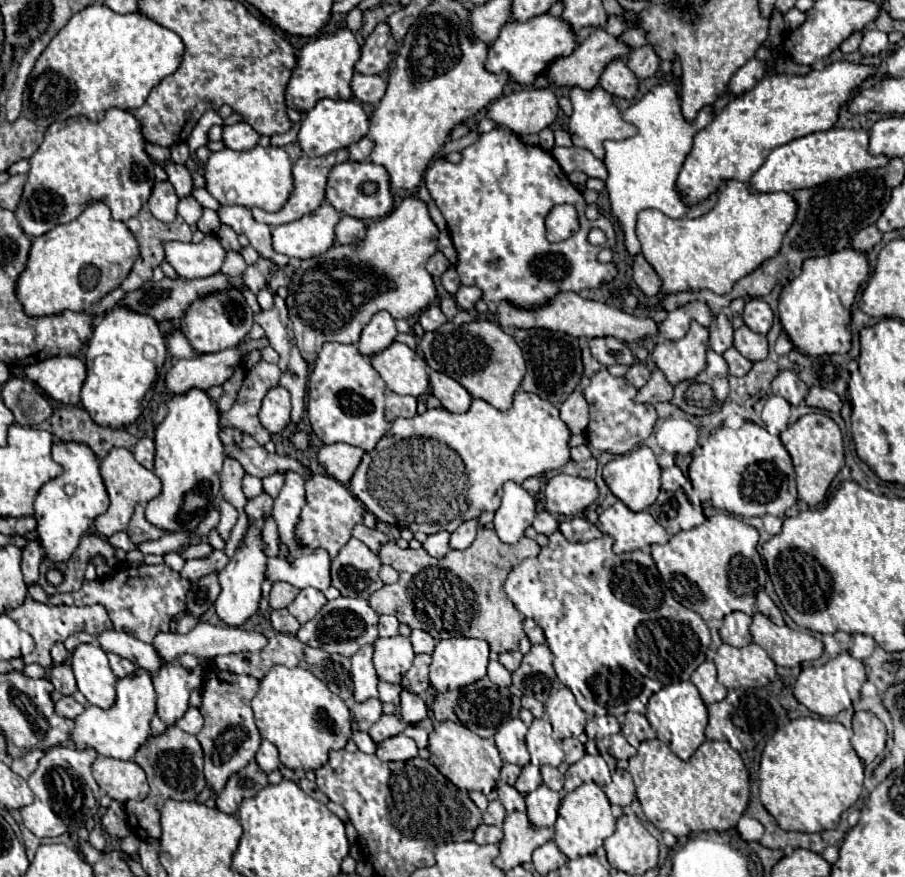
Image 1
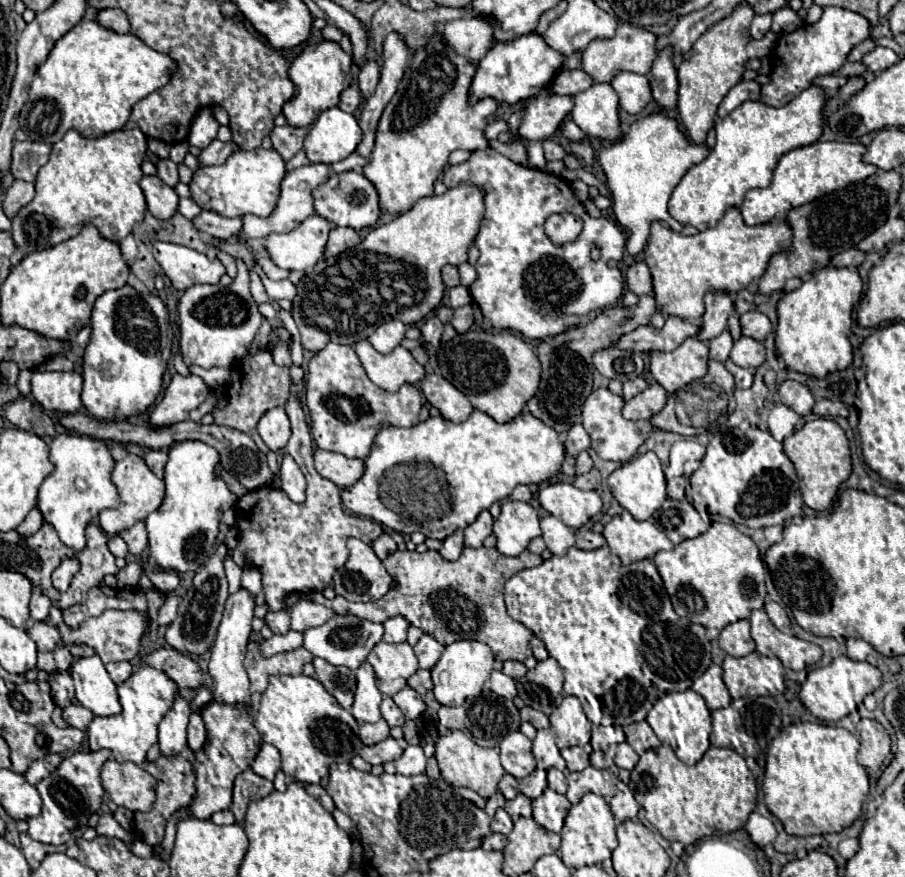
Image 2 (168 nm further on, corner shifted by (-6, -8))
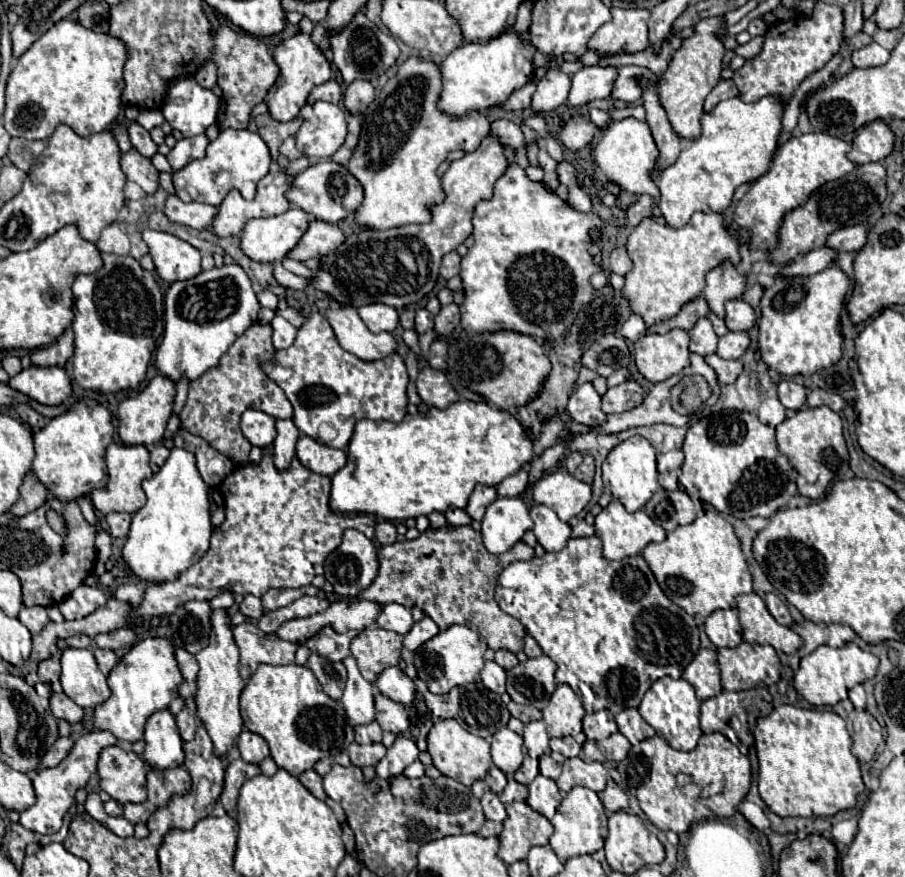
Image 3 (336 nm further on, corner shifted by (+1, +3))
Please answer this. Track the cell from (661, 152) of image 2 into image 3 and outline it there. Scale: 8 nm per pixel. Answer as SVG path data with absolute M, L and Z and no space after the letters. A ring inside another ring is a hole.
M633 117L613 121L605 131L601 141L593 149L593 161L595 165L605 173L605 177L613 183L617 183L623 191L629 191L633 195L651 195L657 203L659 189L651 179L649 169L653 169L653 161L657 161L657 147L649 133L649 125L645 121L637 121Z

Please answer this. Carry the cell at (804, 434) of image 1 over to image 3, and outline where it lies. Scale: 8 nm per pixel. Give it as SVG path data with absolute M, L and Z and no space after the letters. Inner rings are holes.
M829 407L801 409L793 417L777 425L777 445L779 451L789 459L793 469L799 473L797 489L809 499L822 498L833 479L849 469L849 453L843 439L841 417Z

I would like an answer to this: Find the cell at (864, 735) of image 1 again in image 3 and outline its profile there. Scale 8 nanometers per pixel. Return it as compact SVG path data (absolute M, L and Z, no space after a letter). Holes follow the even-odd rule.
M851 711L847 717L849 735L853 739L853 755L859 761L871 761L877 745L883 741L883 729L869 711Z

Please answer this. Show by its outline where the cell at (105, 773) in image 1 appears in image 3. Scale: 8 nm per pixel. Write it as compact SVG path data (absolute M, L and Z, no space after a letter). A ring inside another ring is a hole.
M113 745L101 751L99 763L99 787L111 795L117 803L143 803L147 797L147 767L133 751Z

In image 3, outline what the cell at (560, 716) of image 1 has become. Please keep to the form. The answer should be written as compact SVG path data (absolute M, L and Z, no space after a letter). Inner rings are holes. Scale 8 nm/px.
M565 683L555 689L549 705L543 709L543 721L547 723L547 731L551 737L579 735L583 715L585 709L581 705L581 699Z

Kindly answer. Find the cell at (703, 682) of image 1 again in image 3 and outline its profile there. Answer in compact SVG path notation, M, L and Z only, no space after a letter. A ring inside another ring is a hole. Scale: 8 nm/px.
M699 649L695 659L685 667L683 679L693 685L695 695L701 701L717 697L723 691L717 667L717 653L713 649Z

